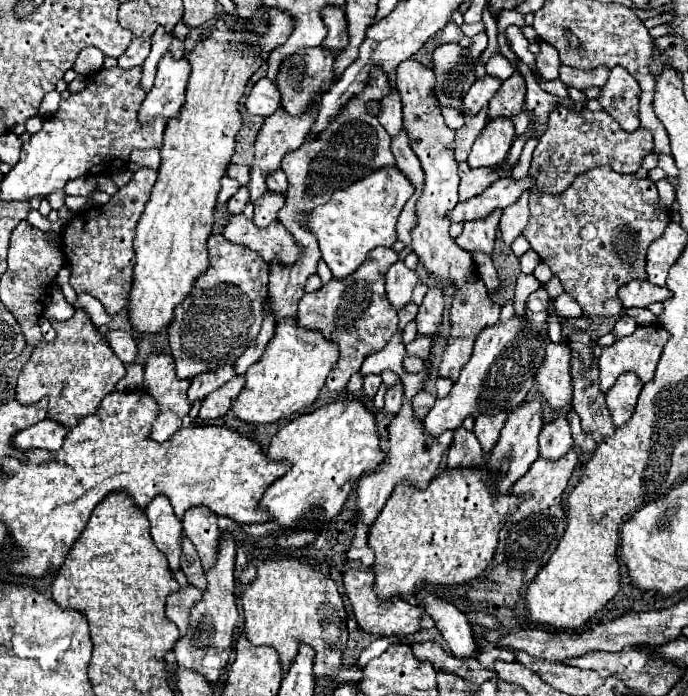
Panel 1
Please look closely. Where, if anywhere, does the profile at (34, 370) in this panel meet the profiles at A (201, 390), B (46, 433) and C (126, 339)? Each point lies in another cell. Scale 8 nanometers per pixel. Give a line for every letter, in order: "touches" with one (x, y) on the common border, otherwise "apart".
A: apart
B: touches (57, 422)
C: touches (111, 349)

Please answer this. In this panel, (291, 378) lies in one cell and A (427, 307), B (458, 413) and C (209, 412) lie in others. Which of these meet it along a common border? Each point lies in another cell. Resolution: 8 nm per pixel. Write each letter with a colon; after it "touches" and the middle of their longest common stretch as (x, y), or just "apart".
A: apart
B: apart
C: touches (238, 394)

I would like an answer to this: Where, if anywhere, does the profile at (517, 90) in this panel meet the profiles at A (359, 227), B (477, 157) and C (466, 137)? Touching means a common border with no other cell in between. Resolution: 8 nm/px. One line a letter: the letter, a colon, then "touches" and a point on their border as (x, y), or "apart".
A: apart
B: touches (499, 117)
C: touches (486, 112)

